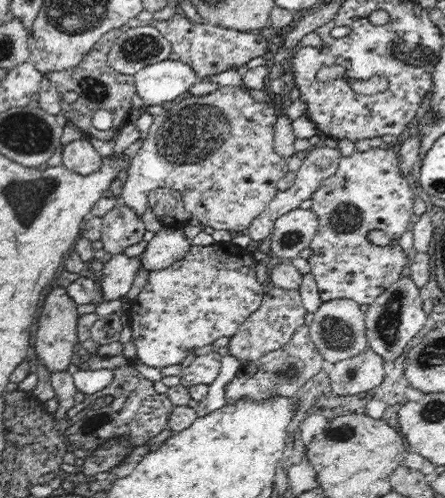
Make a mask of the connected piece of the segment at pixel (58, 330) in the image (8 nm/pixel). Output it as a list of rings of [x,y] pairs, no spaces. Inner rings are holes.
[[[54,287],[45,298],[43,308],[37,320],[35,334],[35,352],[37,358],[46,365],[50,373],[67,371],[73,358],[73,347],[77,344],[77,322],[79,313],[77,303],[69,297],[66,288]]]

